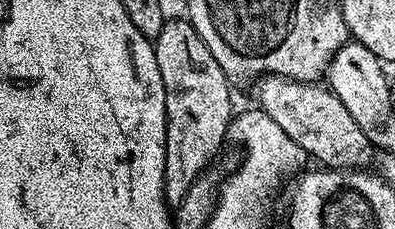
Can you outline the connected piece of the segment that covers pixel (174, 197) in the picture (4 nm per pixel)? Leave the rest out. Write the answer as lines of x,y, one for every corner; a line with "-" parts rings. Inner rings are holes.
185,17
166,20
163,24
163,30
158,36
152,40
152,52
156,56
156,64
160,64
160,80
164,80
164,92
166,93
166,163
164,164
164,188
166,189
166,201
171,207
177,208
182,202
182,197
188,192
188,188
192,188
192,184
196,184
196,180
203,177
207,173
206,165
213,160
218,154
218,149
222,146
222,141
227,141
230,133
230,119
232,117
232,109
230,110
230,86
231,79
220,68
220,64
216,64
216,56
212,56
212,52
208,52
208,44
204,44
204,40
200,40
200,36
196,32
196,28

